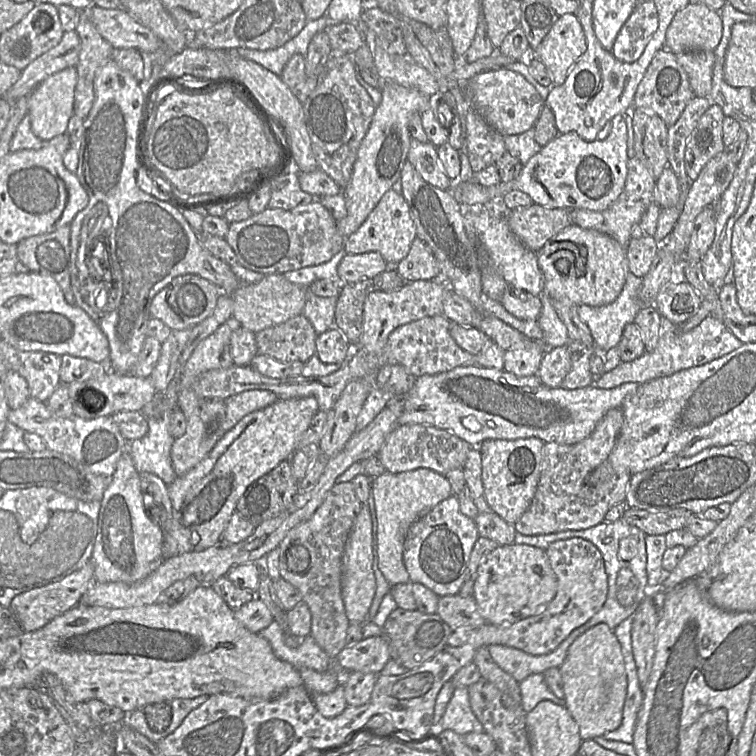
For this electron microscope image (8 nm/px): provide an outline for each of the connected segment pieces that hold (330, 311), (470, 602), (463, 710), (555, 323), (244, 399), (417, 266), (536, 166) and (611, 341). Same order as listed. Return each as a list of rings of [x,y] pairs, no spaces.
[[[307,288],[307,300],[302,315],[310,321],[317,335],[329,329],[336,329],[334,320],[337,298],[319,297]]]
[[[459,594],[440,597],[436,614],[452,631],[459,627],[480,626],[487,623],[479,613],[475,599],[464,598]]]
[[[466,687],[455,688],[438,728],[433,732],[440,734],[444,730],[452,730],[459,735],[484,732],[482,724],[472,712]]]
[[[544,289],[538,297],[540,297],[542,304],[538,317],[539,326],[543,332],[541,343],[546,349],[566,345],[569,343],[567,330],[552,305],[552,299],[545,293]]]
[[[250,390],[226,398],[224,432],[231,430],[247,414],[263,409],[277,400],[277,395],[267,390]]]
[[[416,237],[408,255],[394,267],[405,282],[442,278],[439,262],[423,240]]]
[[[618,114],[611,121],[612,129],[602,141],[583,140],[574,131],[558,134],[528,160],[520,175],[511,182],[500,181],[492,186],[483,186],[476,180],[454,182],[448,191],[462,206],[501,201],[507,192],[520,190],[528,194],[533,203],[544,207],[601,212],[622,193],[628,172],[627,126],[624,116]]]
[[[628,273],[625,285],[611,304],[604,306],[578,305],[577,313],[590,329],[597,353],[605,353],[618,346],[623,330],[634,319],[643,306],[639,299],[642,278]]]

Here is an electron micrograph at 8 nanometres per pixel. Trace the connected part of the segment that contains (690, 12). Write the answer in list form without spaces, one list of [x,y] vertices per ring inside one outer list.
[[[691,1],[679,10],[670,23],[665,48],[674,54],[714,51],[722,37],[719,11]]]

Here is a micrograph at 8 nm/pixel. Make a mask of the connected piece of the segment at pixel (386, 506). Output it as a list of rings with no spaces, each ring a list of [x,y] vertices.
[[[426,468],[384,474],[374,478],[371,491],[377,518],[378,568],[390,586],[410,582],[403,562],[403,548],[410,526],[440,502],[453,495],[445,476]]]

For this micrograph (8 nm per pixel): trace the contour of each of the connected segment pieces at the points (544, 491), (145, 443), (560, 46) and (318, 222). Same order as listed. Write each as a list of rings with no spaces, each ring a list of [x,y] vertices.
[[[620,408],[610,409],[584,440],[563,445],[544,443],[540,477],[535,495],[528,509],[514,524],[518,534],[526,536],[547,535],[567,530],[584,530],[605,520],[606,513],[615,505],[625,502],[631,474],[627,471],[613,475],[597,486],[588,484],[588,476],[612,452],[623,425]]]
[[[164,413],[160,418],[147,418],[146,435],[129,441],[128,444],[128,451],[137,472],[154,474],[167,486],[177,477],[170,457],[175,439],[169,432],[169,418],[170,413]]]
[[[567,13],[559,16],[538,48],[525,59],[530,56],[539,59],[549,70],[553,85],[561,85],[565,82],[570,69],[586,50],[587,41],[580,21],[575,13]]]
[[[315,199],[292,210],[270,209],[229,226],[225,240],[236,254],[238,264],[267,274],[284,274],[329,261],[344,248],[345,239],[331,213]]]

